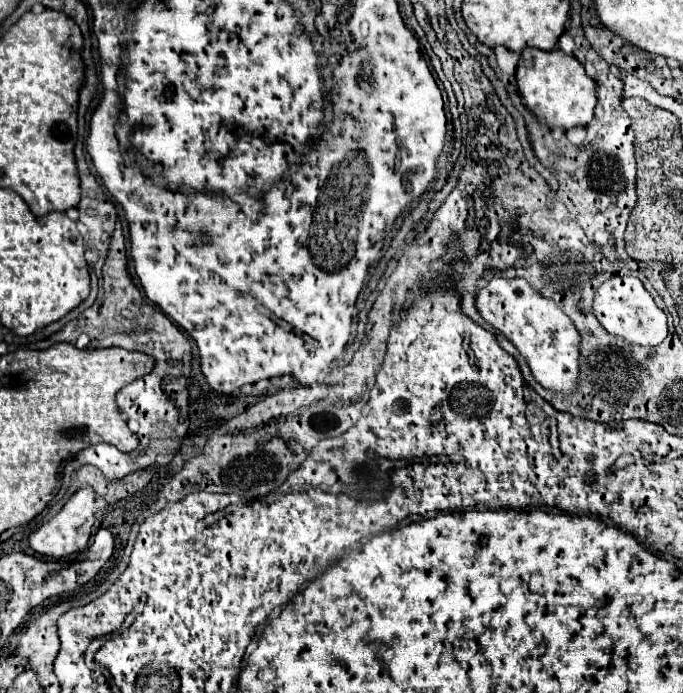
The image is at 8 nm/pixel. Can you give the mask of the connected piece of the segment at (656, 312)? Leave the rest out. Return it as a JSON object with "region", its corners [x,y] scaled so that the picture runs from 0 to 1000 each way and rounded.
{"region":[[[900,398],[889,404],[874,421],[868,436],[868,453],[889,473],[889,479],[912,485],[924,496],[936,499],[962,499],[977,488],[977,456],[965,447],[944,418],[936,401],[930,398]]]}

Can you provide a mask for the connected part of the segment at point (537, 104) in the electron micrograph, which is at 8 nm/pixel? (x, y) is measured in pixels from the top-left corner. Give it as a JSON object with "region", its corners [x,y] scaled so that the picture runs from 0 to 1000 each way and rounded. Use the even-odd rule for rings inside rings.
{"region":[[[769,69],[757,92],[757,127],[772,156],[783,162],[786,170],[798,173],[804,185],[833,188],[839,182],[859,182],[868,170],[868,156],[874,150],[871,115],[857,107],[854,92],[842,81],[807,72],[795,75],[789,69]]]}

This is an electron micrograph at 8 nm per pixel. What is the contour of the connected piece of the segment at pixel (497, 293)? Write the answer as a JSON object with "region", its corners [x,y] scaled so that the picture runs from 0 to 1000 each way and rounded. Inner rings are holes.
{"region":[[[722,401],[698,424],[698,447],[719,470],[736,479],[763,511],[769,511],[783,548],[792,557],[821,566],[824,571],[842,566],[848,551],[848,479],[810,433],[795,430],[766,401]]]}

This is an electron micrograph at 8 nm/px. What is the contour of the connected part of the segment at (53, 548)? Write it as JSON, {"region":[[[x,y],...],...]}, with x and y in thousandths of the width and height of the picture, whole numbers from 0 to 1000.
{"region":[[[122,701],[113,713],[107,713],[98,727],[89,733],[83,745],[78,745],[69,756],[63,756],[54,768],[42,773],[42,788],[72,805],[92,805],[107,797],[119,797],[127,791],[133,768],[136,768],[136,753],[139,753],[139,713],[130,701]]]}

